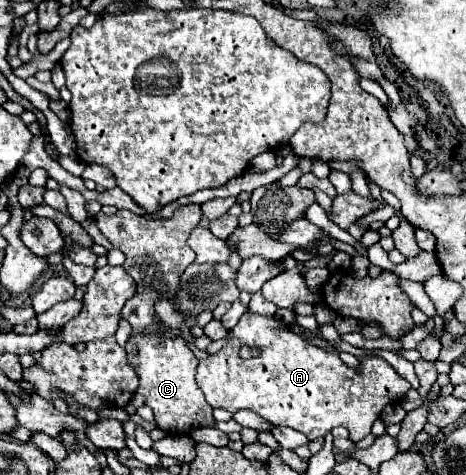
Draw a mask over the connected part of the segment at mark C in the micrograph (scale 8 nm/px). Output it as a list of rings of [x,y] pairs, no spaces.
[[[132,332],[132,338],[126,346],[128,364],[140,374],[138,394],[146,398],[146,404],[154,412],[158,428],[170,434],[188,434],[194,428],[204,428],[214,424],[212,406],[204,400],[194,376],[198,368],[198,358],[186,346],[182,338],[148,338],[146,334]]]

